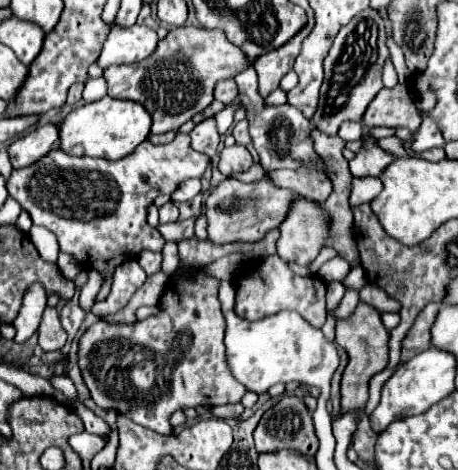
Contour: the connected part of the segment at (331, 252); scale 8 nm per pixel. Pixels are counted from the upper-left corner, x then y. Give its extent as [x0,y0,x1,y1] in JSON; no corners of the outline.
[309,247,337,273]

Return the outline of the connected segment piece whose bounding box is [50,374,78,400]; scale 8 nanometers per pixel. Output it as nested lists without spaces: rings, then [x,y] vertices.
[[[65,374],[54,375],[51,379],[51,384],[55,389],[62,392],[68,399],[77,400],[78,394],[75,385],[70,377]]]

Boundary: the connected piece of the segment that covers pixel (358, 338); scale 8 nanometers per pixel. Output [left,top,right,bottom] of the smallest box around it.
[335,301,389,413]

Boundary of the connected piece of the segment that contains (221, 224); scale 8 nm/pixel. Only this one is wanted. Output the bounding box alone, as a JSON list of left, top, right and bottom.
[205,177,295,245]

